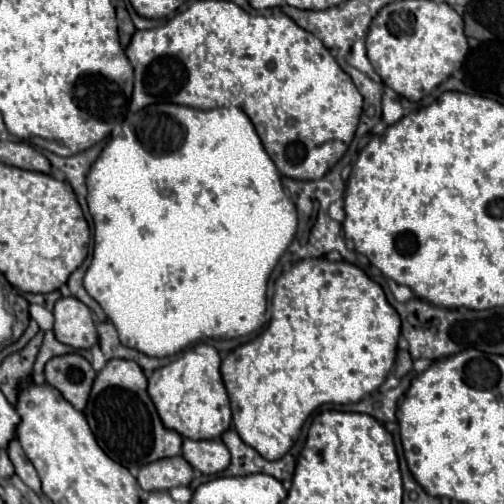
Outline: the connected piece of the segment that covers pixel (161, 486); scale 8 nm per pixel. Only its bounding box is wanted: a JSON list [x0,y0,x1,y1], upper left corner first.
[136,458,192,490]

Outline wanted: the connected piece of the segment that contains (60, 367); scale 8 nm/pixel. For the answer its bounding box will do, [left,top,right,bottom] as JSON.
[46,354,94,410]

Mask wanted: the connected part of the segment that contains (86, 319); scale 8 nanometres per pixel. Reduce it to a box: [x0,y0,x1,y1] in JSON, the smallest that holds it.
[54,298,98,350]

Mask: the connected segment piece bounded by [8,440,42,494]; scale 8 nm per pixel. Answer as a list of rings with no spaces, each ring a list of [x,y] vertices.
[[[18,440],[10,442],[10,446],[8,446],[8,456],[10,456],[10,460],[12,460],[14,468],[16,468],[16,474],[22,478],[22,482],[24,482],[26,486],[30,486],[36,494],[42,494],[38,472],[36,472],[36,468],[32,466],[32,462],[26,458],[26,454],[24,454],[22,446],[18,444]]]

